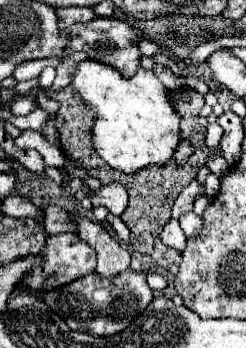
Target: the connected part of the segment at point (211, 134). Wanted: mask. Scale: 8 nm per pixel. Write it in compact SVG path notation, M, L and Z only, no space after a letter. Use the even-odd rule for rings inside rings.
M208 123L206 126L207 133L205 138L205 144L209 148L216 148L223 135L222 128L217 123Z

